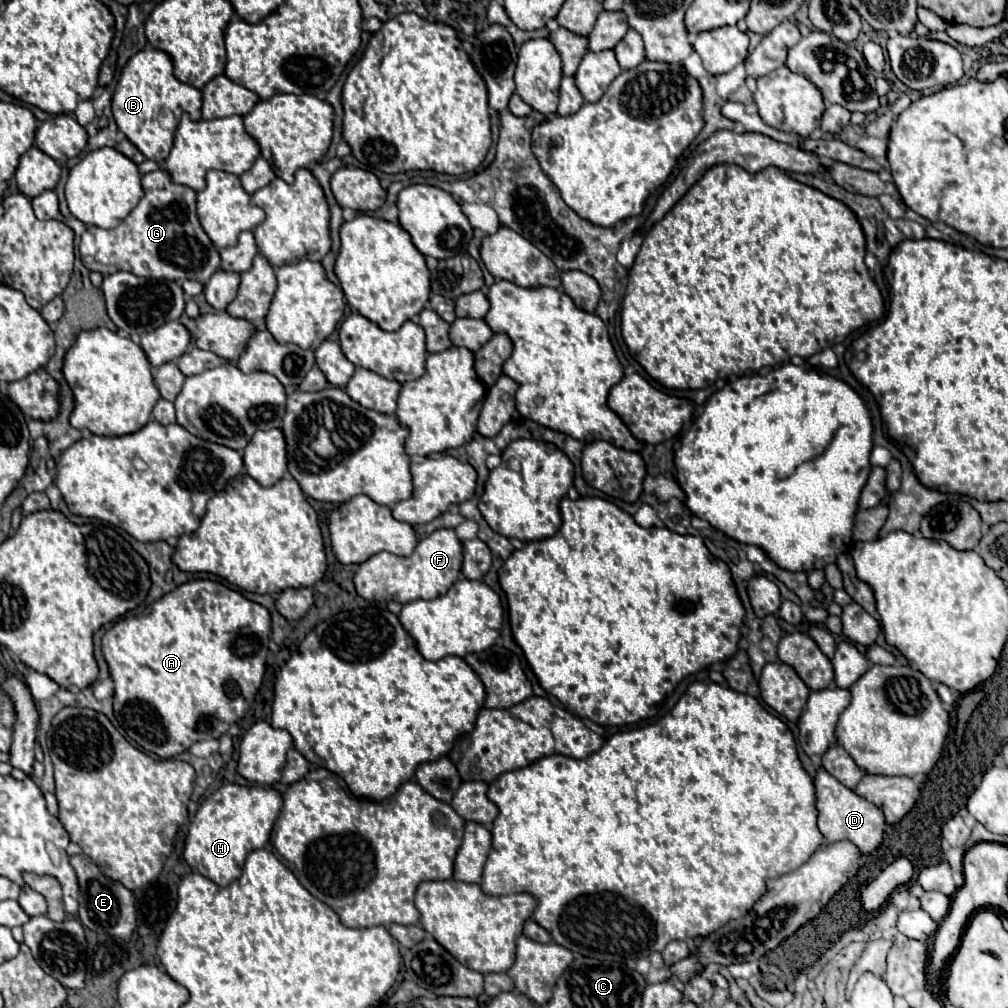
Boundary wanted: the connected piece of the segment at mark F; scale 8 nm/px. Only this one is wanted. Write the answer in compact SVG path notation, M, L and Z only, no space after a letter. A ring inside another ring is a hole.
M437 529L419 539L411 557L397 557L391 553L377 553L359 565L353 585L359 597L367 601L397 601L409 603L415 599L435 599L445 595L451 583L459 579L463 549L453 529Z

